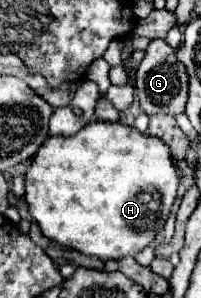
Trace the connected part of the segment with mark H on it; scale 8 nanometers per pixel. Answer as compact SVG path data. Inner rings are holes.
M92 121L76 135L48 137L26 171L24 199L30 215L36 219L48 239L62 247L70 247L84 255L94 255L106 261L136 255L156 239L172 209L180 201L178 185L180 173L176 171L170 147L162 139L140 133L138 129L118 121Z

